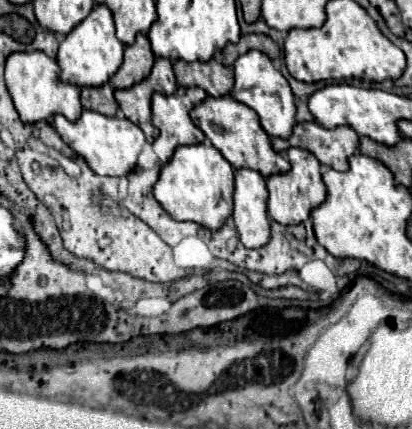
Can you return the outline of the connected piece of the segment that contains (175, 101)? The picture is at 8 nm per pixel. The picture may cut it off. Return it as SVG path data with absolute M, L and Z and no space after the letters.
M177 88L177 92L173 96L163 96L163 94L155 94L151 108L153 108L153 126L159 128L159 138L153 142L153 150L157 154L157 158L161 160L161 164L167 164L175 152L175 148L185 146L185 144L201 144L205 140L205 134L193 124L189 112L199 106L203 100L207 98L205 90L201 88Z

